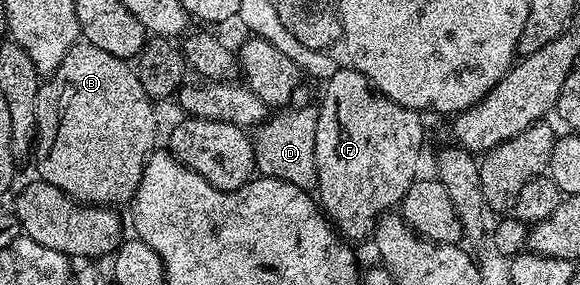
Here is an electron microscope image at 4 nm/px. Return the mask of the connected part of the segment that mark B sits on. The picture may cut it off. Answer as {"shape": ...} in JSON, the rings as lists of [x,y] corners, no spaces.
{"shape":[[[84,40],[78,41],[76,46],[69,49],[59,74],[60,77],[65,77],[65,87],[61,90],[57,135],[41,166],[44,180],[86,203],[105,204],[110,201],[108,198],[132,199],[143,174],[145,159],[154,149],[153,141],[157,138],[154,99],[147,96],[136,69],[126,59],[111,56],[111,52],[103,52],[103,48],[95,48]]]}

